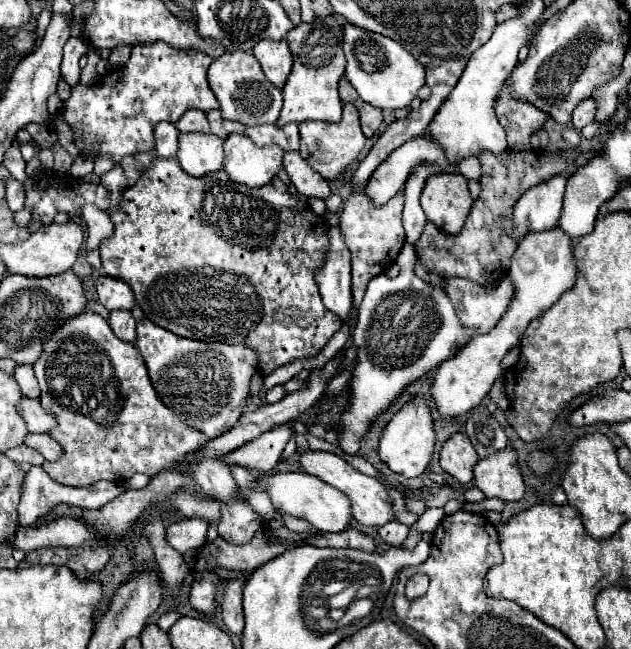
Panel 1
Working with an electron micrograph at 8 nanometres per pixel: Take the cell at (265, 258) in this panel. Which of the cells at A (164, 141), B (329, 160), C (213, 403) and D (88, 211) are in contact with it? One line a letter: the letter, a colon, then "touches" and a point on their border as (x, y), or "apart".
A: touches (165, 157)
B: apart
C: touches (205, 341)
D: touches (105, 239)

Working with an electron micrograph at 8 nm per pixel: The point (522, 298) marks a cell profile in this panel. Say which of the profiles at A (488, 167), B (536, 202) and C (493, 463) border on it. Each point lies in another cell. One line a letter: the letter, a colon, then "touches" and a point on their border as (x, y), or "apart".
A: touches (511, 257)
B: touches (536, 232)
C: apart

